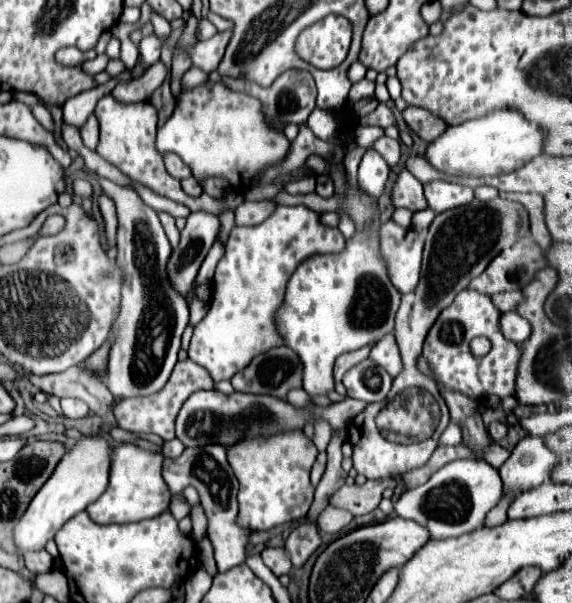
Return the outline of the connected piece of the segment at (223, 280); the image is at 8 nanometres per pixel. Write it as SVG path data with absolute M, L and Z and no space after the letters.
M277 206L275 212L259 226L251 228L233 228L229 240L225 244L225 254L217 264L215 278L213 278L213 300L209 306L207 316L195 326L189 358L203 366L213 380L229 380L235 372L243 370L251 356L263 354L273 346L281 346L279 334L275 332L275 312L285 296L285 284L295 268L309 258L311 254L327 254L327 252L341 252L345 248L345 238L337 228L327 228L319 222L319 214L305 206Z

